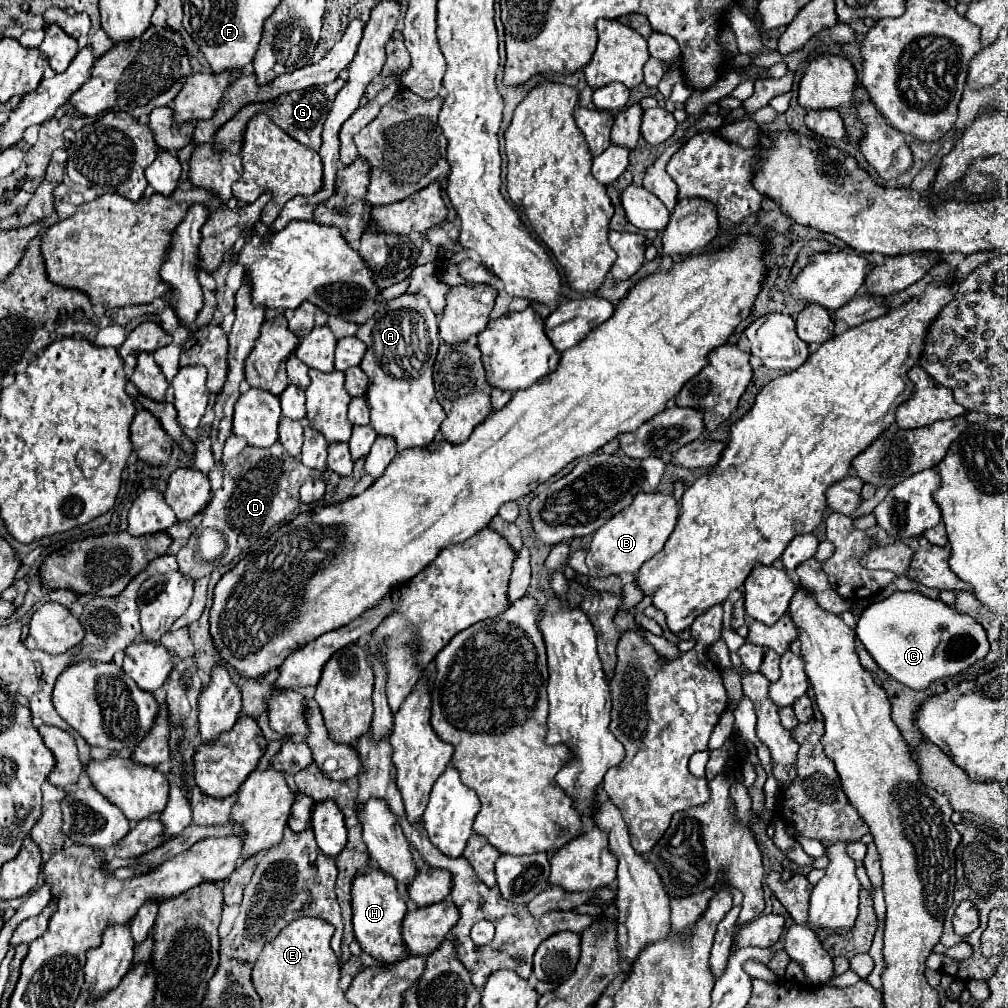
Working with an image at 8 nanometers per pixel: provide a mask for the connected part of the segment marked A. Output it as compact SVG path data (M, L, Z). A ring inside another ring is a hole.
M405 292L395 300L387 300L387 308L377 312L373 320L367 320L365 326L361 324L357 338L367 346L367 354L359 366L369 378L365 398L371 412L371 426L377 434L383 434L373 442L365 462L365 472L379 478L389 462L397 456L397 450L403 452L415 446L429 446L445 420L445 412L435 398L431 378L439 346L437 316L429 308L425 296ZM391 436L395 438L397 448Z

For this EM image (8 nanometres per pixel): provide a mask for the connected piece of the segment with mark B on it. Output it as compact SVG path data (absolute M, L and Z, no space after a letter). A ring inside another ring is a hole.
M639 492L625 512L619 512L617 516L613 516L613 520L607 520L593 534L591 548L587 552L589 574L597 578L621 572L635 574L643 562L647 562L649 558L663 550L675 524L677 524L677 502L671 494Z

